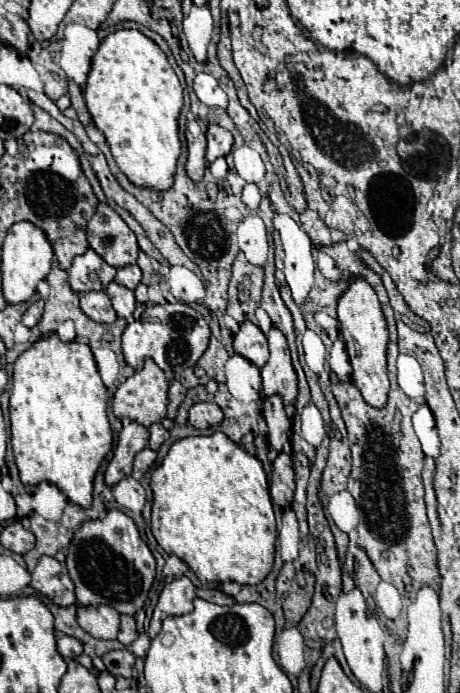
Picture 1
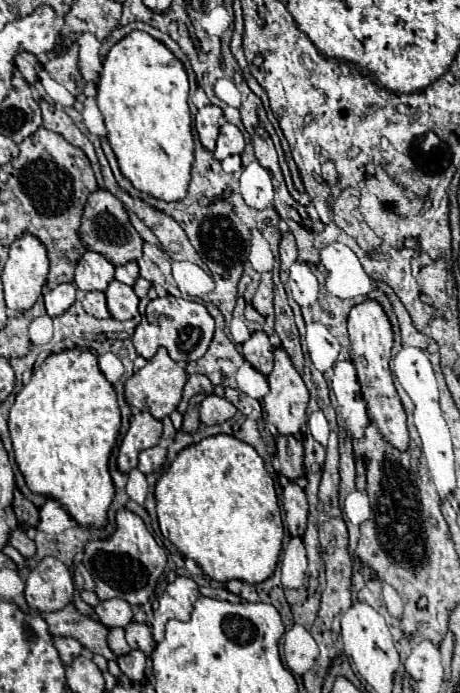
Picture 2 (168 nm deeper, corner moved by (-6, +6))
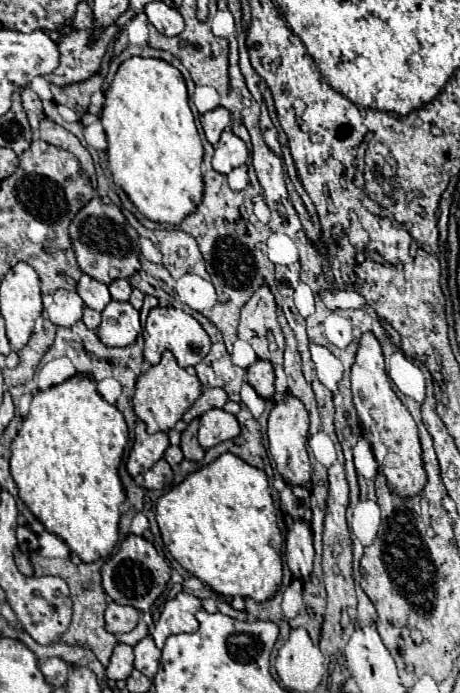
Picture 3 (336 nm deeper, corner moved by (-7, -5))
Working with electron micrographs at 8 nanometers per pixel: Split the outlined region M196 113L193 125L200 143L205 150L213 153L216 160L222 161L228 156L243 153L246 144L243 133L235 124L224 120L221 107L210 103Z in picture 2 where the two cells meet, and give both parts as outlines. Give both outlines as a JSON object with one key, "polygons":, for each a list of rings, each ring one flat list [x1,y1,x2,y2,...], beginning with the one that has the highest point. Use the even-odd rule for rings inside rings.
{"polygons":[[[211,103,198,109,194,119,194,126,199,135,200,143,205,150,213,152,216,147,216,140,219,136,220,125,224,120,224,114,221,107]],[[223,121,222,125,220,125,215,150,212,152,214,158,222,161,224,158,234,154,241,155,245,148,245,141,239,127]]]}

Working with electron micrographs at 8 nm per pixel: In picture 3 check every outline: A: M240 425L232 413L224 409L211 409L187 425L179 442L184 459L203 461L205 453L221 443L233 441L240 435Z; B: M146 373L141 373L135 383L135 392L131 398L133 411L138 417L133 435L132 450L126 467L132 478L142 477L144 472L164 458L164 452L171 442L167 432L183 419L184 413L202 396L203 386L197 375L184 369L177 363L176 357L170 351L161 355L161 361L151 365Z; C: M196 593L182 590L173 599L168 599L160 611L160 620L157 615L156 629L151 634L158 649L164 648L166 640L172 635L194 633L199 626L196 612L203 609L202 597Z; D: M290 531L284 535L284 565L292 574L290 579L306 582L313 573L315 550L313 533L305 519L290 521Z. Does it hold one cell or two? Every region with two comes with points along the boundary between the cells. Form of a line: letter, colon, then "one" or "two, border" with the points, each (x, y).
A: two, border (199, 418), (197, 442), (206, 450)
B: two, border (139, 420), (151, 433), (160, 430), (166, 432)
C: one
D: one

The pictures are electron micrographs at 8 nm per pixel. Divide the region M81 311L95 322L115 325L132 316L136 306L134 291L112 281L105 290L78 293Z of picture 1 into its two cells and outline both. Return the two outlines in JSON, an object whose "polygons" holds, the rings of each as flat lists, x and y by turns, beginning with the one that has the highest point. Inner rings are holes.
{"polygons":[[[114,281,108,284,104,291,107,293,107,296,109,296,119,321,123,321,132,316,137,304,136,299,134,298,134,291,125,288,125,286,121,286]],[[104,290,78,293,81,311,95,322,115,325,119,322,111,300]]]}

